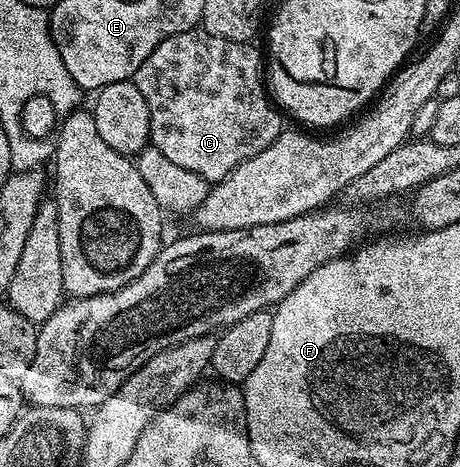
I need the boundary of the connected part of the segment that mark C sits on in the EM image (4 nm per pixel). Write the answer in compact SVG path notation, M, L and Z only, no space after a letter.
M191 30L176 34L174 37L165 38L164 41L156 46L152 54L148 55L148 58L144 60L133 76L134 85L140 90L140 94L144 94L144 102L148 102L150 144L154 145L156 150L164 154L164 157L168 158L169 161L176 162L178 166L202 176L203 179L209 182L223 180L229 172L236 170L236 166L240 166L240 162L260 154L260 150L268 150L268 146L272 146L272 142L276 142L276 138L284 131L283 117L280 115L279 109L272 103L271 97L268 95L267 85L264 83L263 53L261 56L253 48L254 46L250 42L241 44L240 42L232 42L228 38L216 38L216 34L208 34L201 30Z

